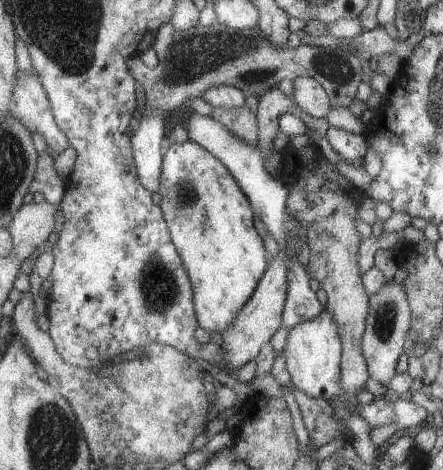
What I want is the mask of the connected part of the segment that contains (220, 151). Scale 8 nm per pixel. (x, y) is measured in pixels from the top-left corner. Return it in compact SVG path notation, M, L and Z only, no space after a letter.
M197 112L190 114L185 129L191 141L212 154L216 160L219 160L228 169L228 172L234 177L244 196L248 199L254 214L258 216L258 220L264 225L268 234L274 238L274 242L280 250L286 242L283 222L288 215L288 212L286 212L288 188L282 184L280 178L272 178L264 170L264 163L262 156L260 156L260 144L256 144L256 146L246 144L246 140L234 136L230 130L226 130L222 124L216 122L210 115L200 115Z

